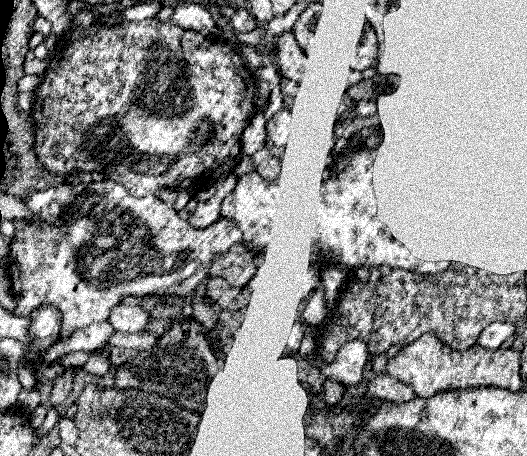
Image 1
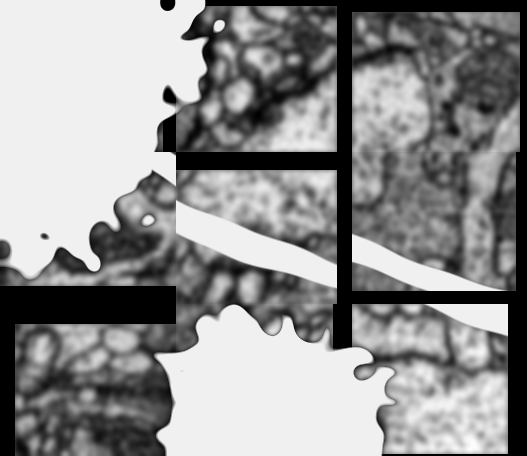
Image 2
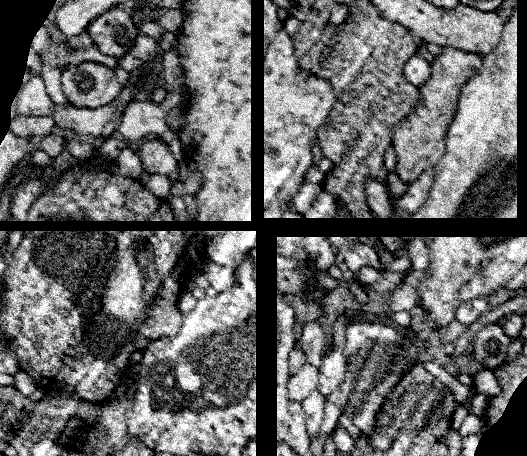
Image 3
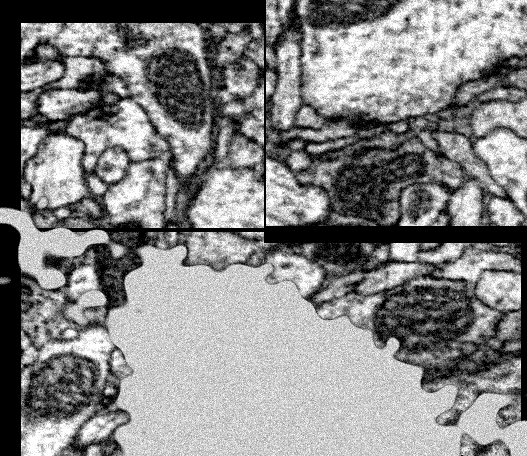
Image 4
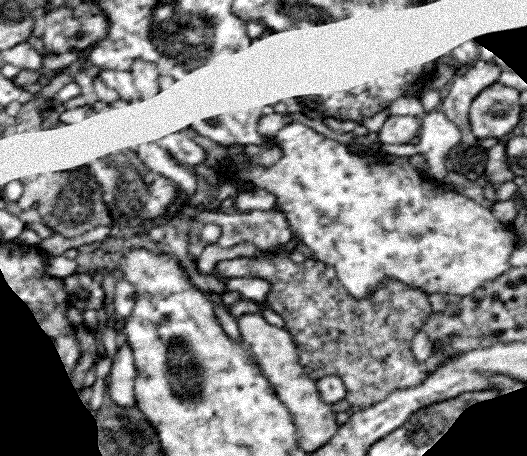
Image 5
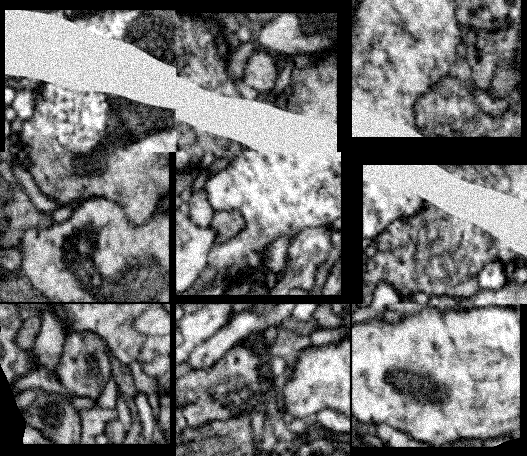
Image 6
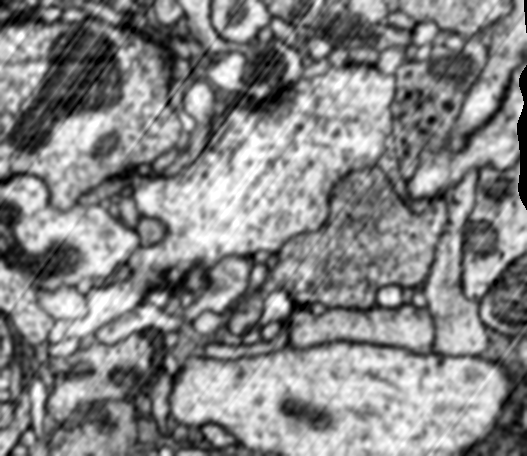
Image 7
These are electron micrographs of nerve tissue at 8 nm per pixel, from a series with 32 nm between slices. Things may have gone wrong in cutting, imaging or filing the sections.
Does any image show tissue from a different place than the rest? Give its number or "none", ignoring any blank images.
4

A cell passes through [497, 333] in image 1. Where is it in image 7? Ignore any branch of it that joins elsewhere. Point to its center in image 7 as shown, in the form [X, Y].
[391, 297]

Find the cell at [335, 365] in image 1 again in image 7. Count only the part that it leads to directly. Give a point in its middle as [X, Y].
[278, 308]

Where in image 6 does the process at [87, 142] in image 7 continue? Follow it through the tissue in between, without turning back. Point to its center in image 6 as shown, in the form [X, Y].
[141, 128]

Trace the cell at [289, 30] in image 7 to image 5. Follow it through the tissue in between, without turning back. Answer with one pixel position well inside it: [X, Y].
[496, 172]

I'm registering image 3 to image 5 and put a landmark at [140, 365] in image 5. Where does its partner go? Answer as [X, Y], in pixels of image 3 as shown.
[525, 259]

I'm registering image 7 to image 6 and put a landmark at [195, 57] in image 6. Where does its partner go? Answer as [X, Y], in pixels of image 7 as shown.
[141, 76]

